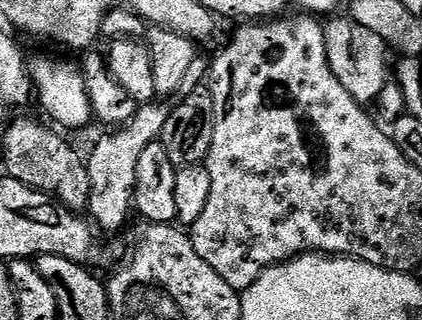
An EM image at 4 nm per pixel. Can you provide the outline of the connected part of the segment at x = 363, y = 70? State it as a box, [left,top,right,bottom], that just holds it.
[324,16,390,104]

